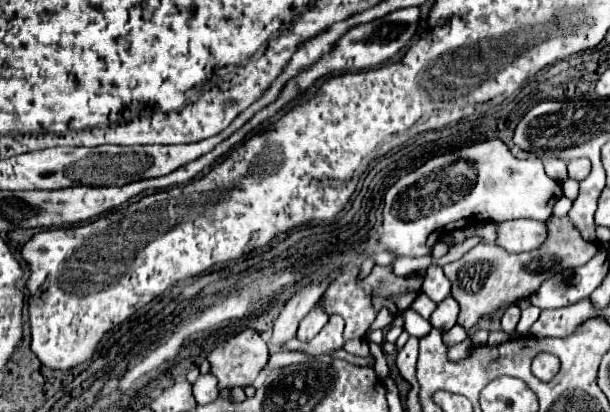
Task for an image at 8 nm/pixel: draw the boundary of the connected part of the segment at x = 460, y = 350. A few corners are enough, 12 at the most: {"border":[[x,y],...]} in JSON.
{"border":[[470,337],[450,347],[450,361],[464,359],[474,343]]}

